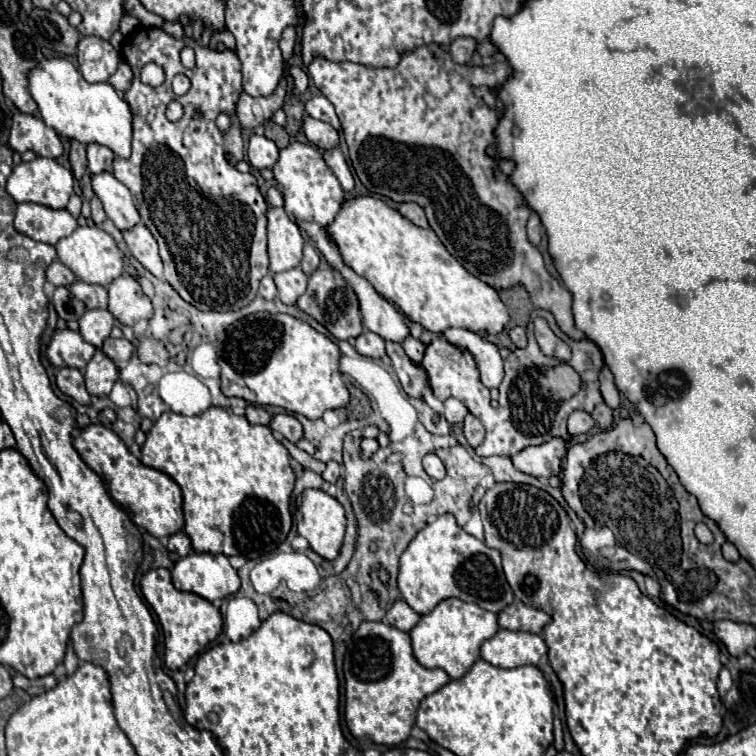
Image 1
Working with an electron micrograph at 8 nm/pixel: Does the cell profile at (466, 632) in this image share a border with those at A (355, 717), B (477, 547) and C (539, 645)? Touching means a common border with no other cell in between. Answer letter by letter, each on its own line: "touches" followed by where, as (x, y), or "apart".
A: touches (421, 663)
B: touches (462, 601)
C: touches (484, 641)

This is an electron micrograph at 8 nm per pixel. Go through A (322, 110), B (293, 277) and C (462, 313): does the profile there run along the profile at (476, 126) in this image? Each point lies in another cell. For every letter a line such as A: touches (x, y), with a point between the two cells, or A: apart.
A: touches (334, 110)
B: apart
C: touches (460, 262)

